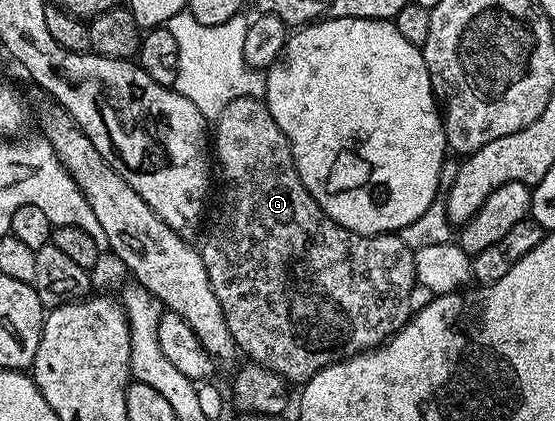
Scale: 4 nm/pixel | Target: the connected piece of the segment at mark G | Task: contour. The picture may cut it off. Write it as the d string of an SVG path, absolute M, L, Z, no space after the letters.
M239 97L237 101L231 101L220 113L219 118L213 123L213 155L217 160L217 171L223 174L223 196L219 199L219 216L207 235L207 240L201 246L203 264L209 273L209 281L213 285L213 293L225 313L225 321L229 325L231 339L235 342L240 352L247 354L246 358L253 363L260 363L262 367L273 369L282 379L291 385L308 383L321 369L325 369L330 363L336 363L342 359L351 359L363 351L372 351L386 343L391 336L396 335L413 314L411 307L411 294L417 290L415 277L414 257L415 251L398 234L390 235L358 235L333 221L313 201L313 197L305 189L301 177L295 168L295 158L291 152L291 146L287 135L281 133L277 127L277 121L273 121L273 113L263 99Z

